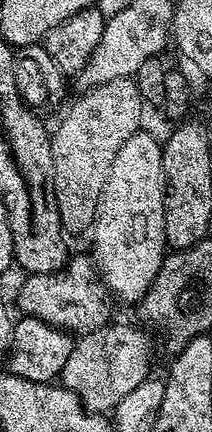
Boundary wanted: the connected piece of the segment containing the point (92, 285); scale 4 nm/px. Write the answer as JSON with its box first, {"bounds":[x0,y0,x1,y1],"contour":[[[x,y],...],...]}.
{"bounds":[18,254,110,337],"contour":[[[85,254],[82,255],[71,256],[59,273],[27,274],[22,288],[18,291],[18,307],[22,310],[21,314],[80,337],[107,326],[110,321],[107,294],[97,281],[91,260]]]}

